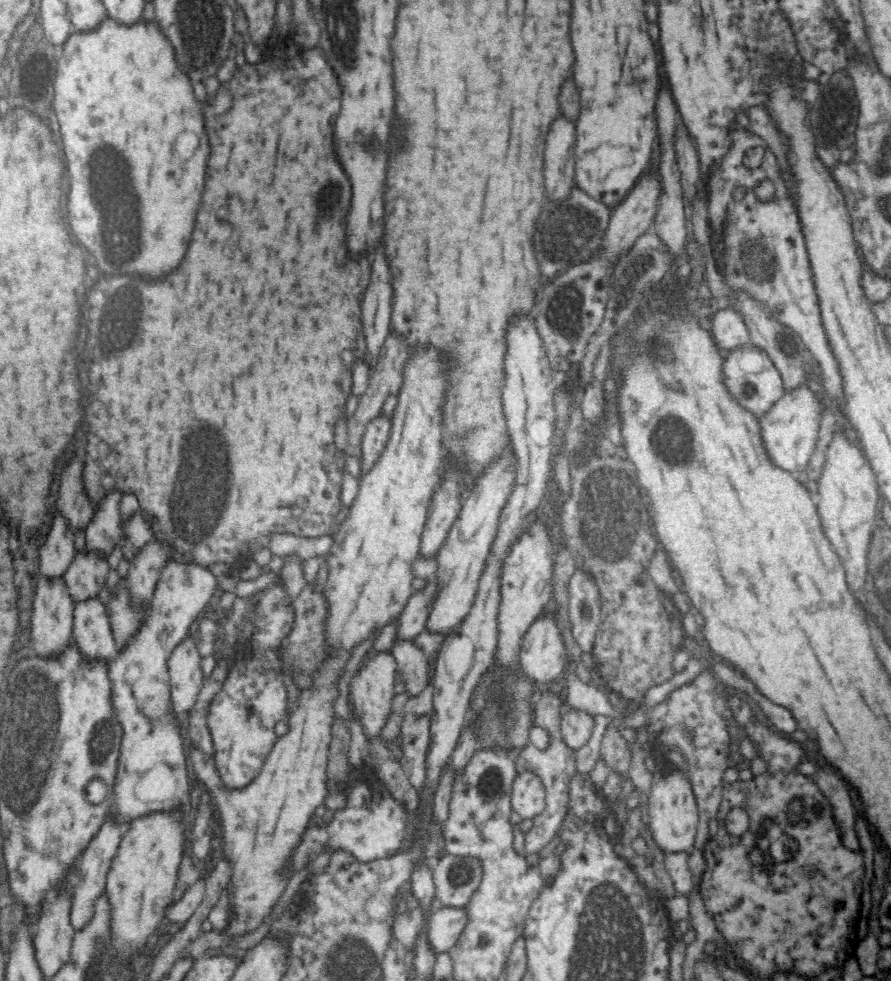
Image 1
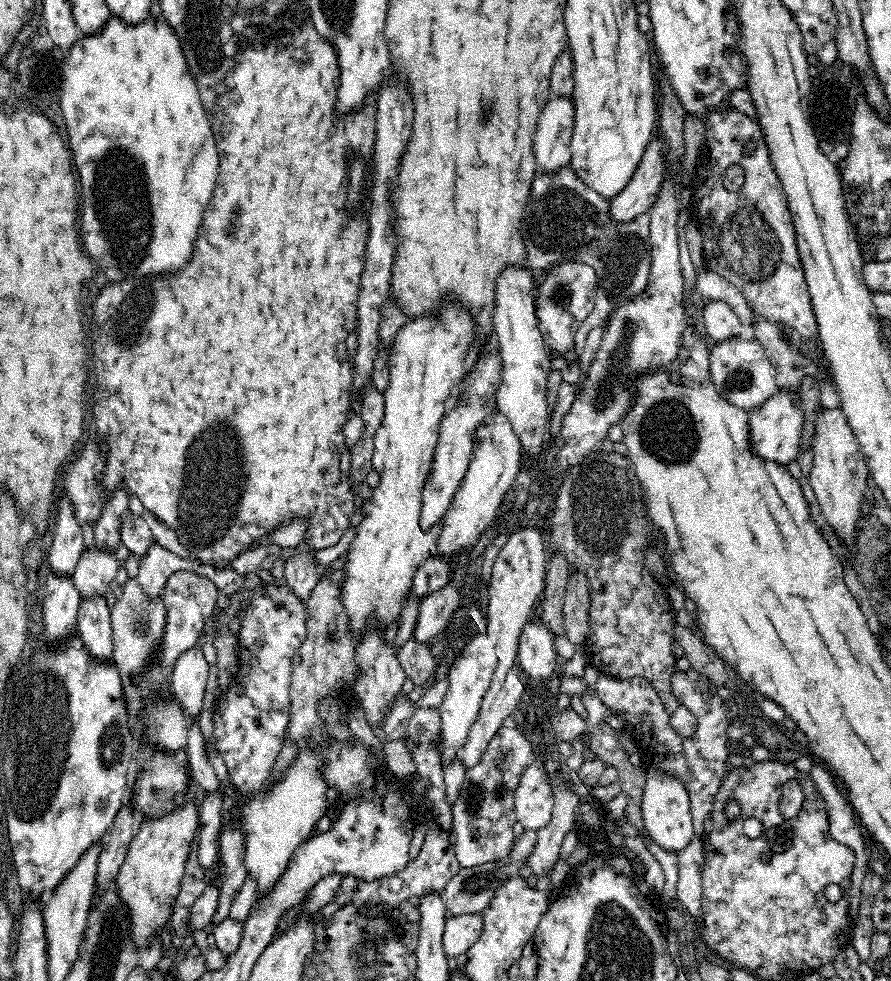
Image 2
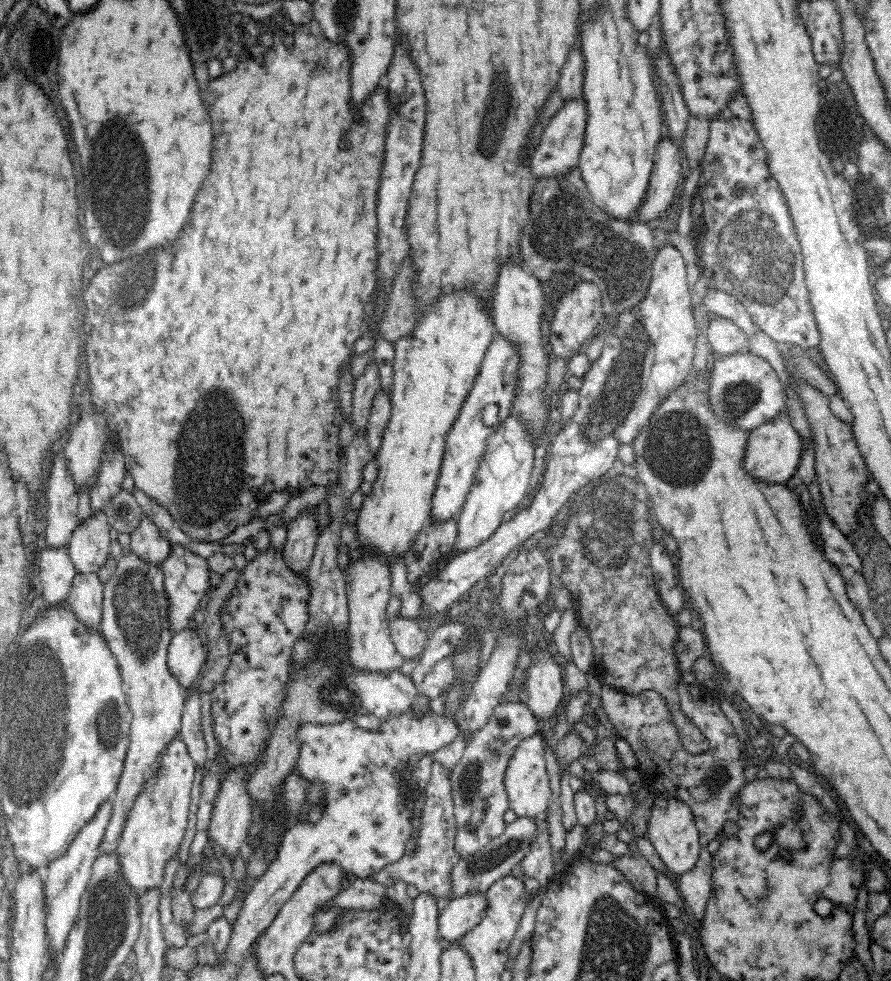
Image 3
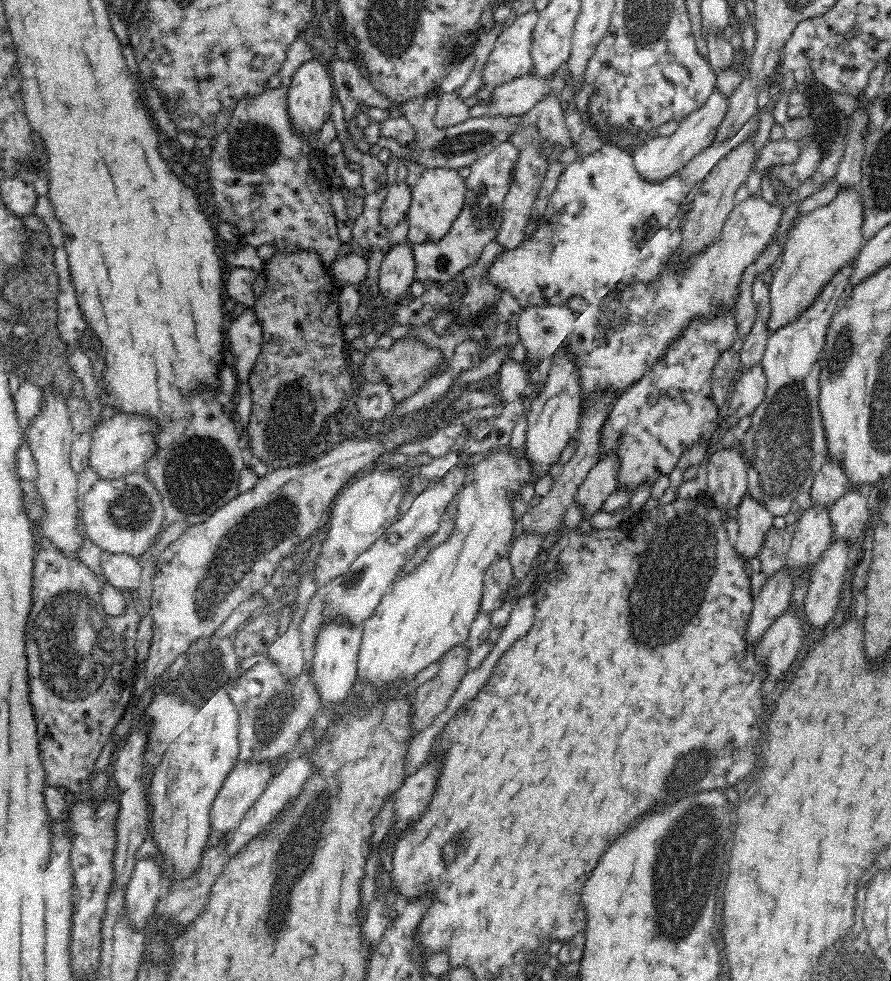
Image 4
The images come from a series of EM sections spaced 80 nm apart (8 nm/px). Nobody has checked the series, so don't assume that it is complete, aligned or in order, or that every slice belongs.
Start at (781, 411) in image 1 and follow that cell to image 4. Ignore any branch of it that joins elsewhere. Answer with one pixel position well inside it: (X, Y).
(122, 443)

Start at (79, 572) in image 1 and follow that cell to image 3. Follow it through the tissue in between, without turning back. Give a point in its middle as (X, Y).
(89, 546)

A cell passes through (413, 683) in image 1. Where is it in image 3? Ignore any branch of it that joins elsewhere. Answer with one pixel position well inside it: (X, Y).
(411, 642)

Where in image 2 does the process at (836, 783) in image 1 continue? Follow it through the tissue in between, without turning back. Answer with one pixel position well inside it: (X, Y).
(842, 825)

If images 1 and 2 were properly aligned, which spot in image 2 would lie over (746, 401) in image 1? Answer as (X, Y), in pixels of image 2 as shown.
(740, 388)

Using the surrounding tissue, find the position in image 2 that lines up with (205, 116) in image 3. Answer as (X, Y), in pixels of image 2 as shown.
(211, 129)

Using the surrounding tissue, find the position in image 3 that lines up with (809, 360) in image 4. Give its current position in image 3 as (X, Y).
(138, 699)

